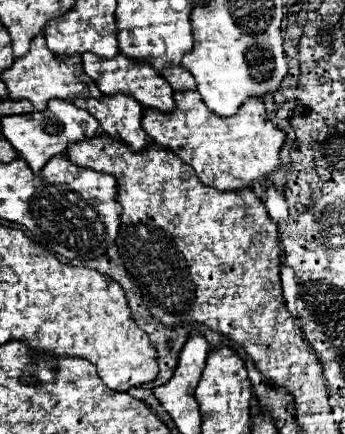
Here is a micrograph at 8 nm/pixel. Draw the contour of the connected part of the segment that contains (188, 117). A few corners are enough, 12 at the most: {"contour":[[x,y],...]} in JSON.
{"contour":[[197,91],[143,129],[203,185],[239,191],[279,169],[285,133],[259,99],[229,119]]}

